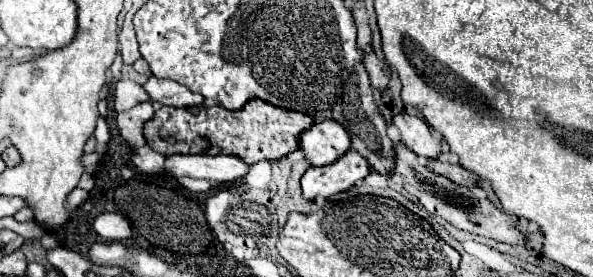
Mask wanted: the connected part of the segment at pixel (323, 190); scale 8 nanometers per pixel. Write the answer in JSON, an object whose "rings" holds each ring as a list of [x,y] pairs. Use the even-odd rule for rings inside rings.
{"rings":[[[349,151],[345,159],[337,159],[329,167],[309,167],[301,177],[303,197],[315,201],[317,197],[331,197],[339,191],[349,191],[357,181],[369,175],[369,165],[365,157],[357,151]]]}

